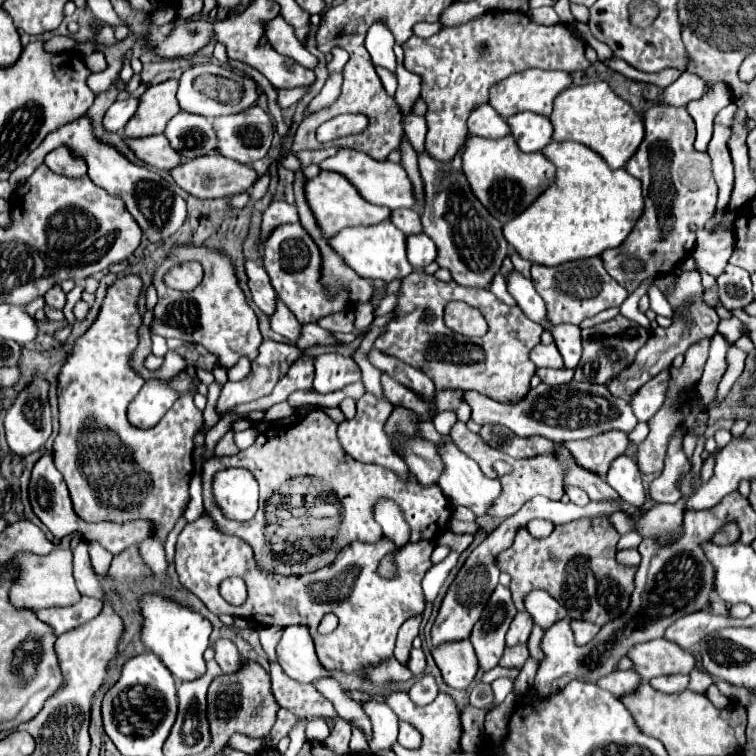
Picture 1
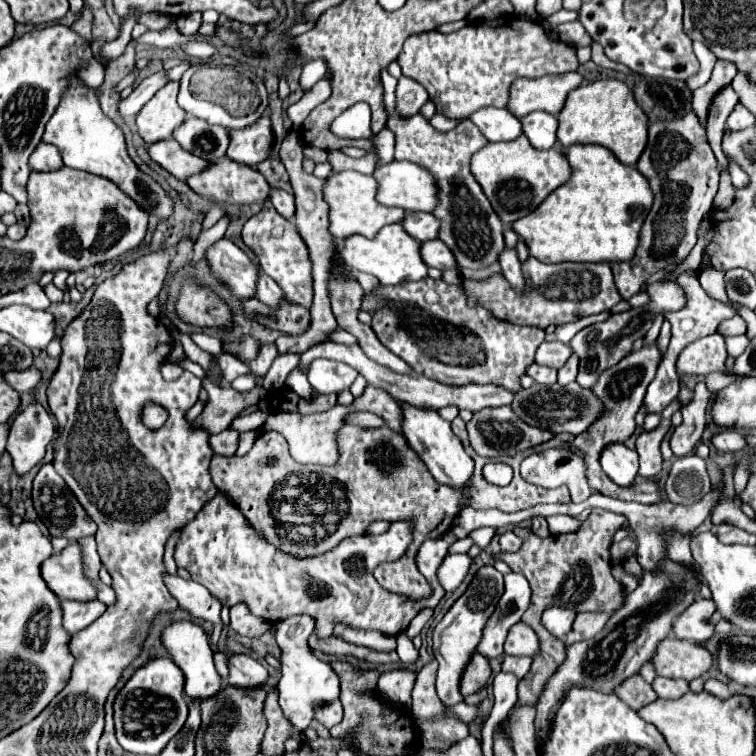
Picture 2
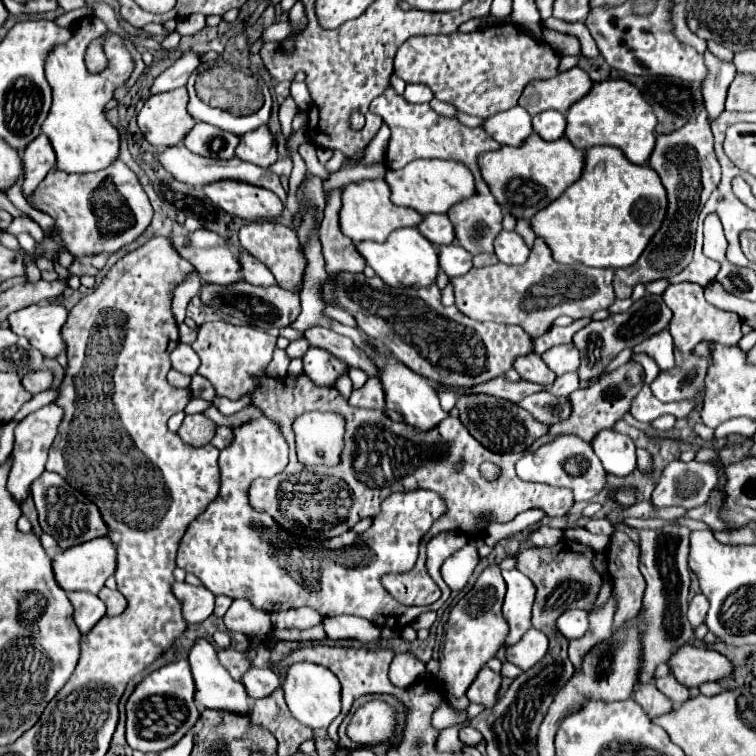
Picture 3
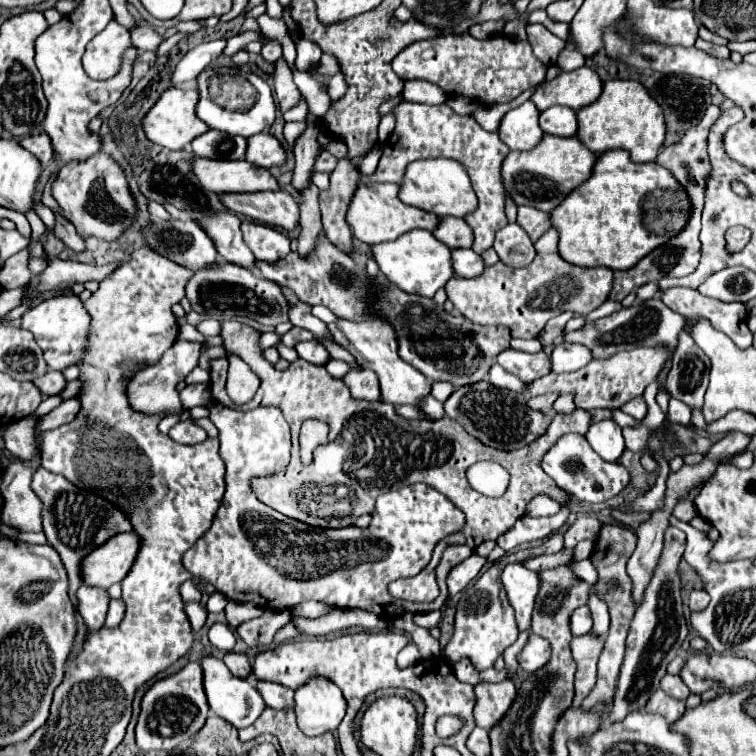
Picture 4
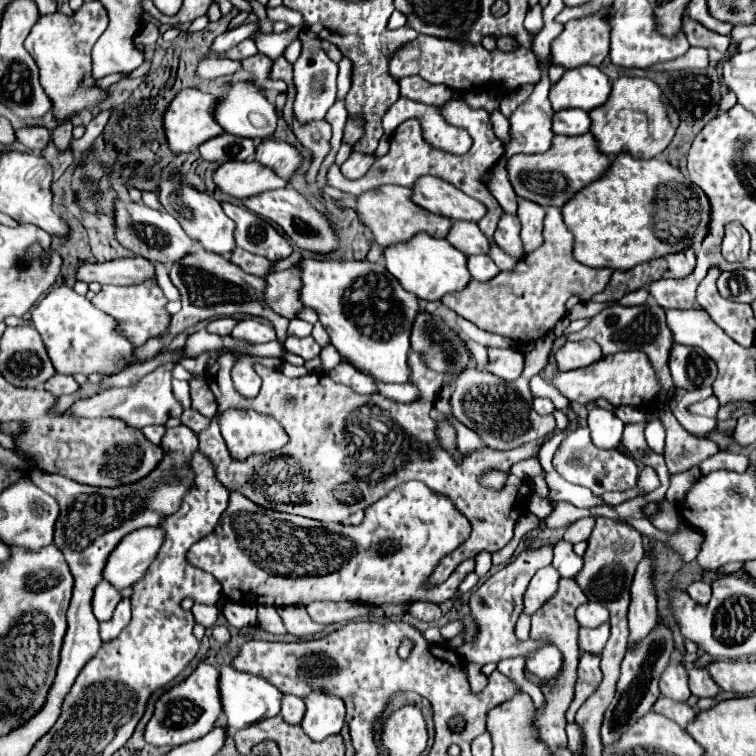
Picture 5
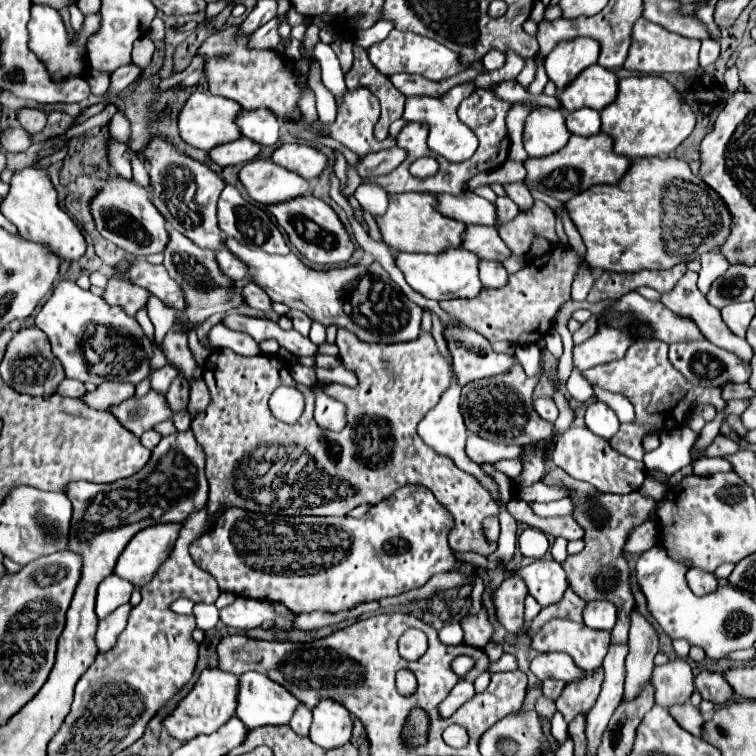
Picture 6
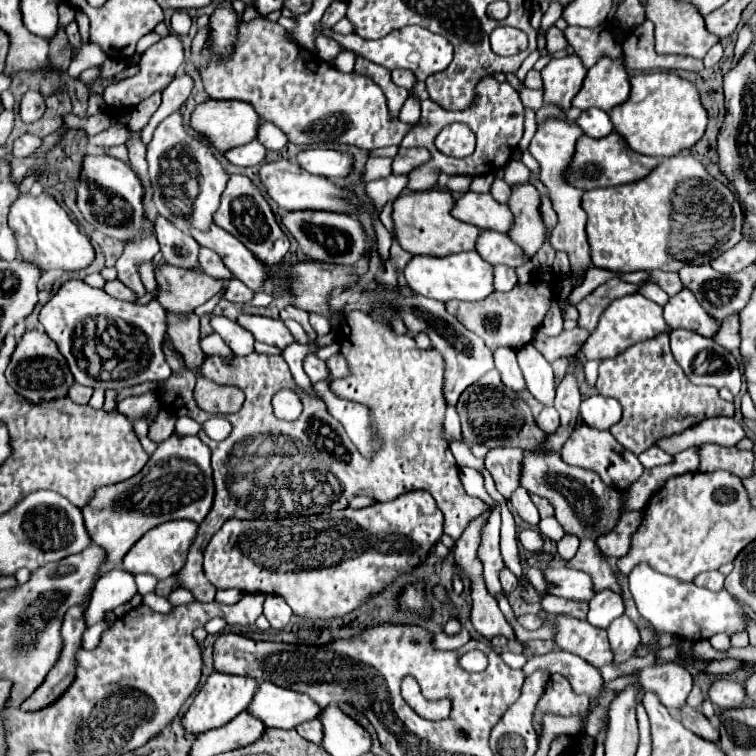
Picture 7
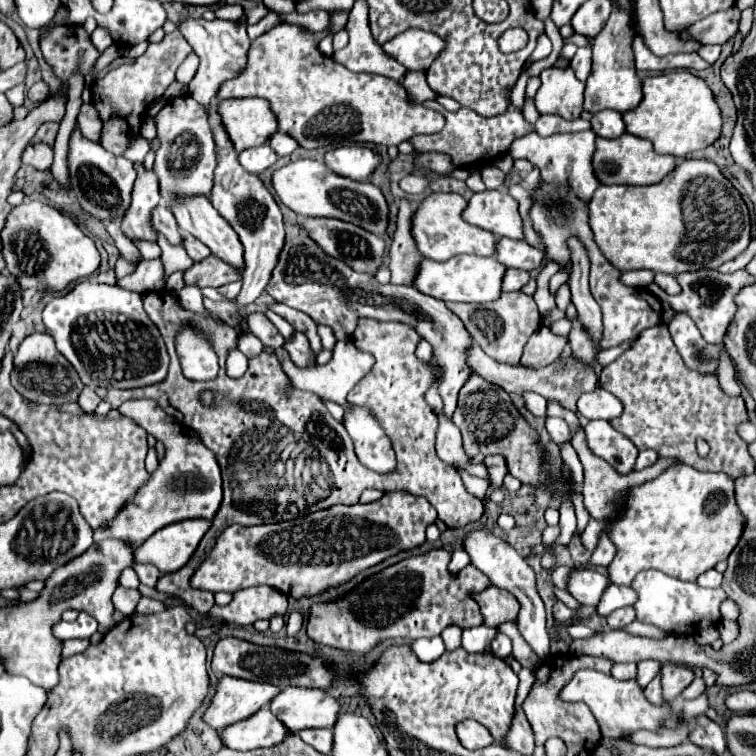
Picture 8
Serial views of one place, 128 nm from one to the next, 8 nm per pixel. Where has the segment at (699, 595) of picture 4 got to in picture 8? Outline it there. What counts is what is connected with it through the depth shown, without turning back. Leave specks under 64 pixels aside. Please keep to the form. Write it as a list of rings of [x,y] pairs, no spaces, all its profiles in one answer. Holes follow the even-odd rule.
[[[708,570],[698,578],[698,584],[704,588],[720,588],[722,584],[722,574],[716,570]]]

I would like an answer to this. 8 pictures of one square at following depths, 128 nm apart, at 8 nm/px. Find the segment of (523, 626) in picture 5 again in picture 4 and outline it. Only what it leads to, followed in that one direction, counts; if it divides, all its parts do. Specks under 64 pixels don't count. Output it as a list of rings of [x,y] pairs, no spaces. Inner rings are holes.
[[[520,632],[518,640],[516,640],[516,642],[512,644],[512,646],[508,646],[508,648],[506,648],[506,652],[504,652],[504,660],[506,660],[506,668],[510,668],[510,672],[508,672],[508,678],[512,678],[514,670],[518,668],[518,662],[516,662],[516,656],[520,654],[522,646],[526,644],[526,640],[528,640],[528,632]]]

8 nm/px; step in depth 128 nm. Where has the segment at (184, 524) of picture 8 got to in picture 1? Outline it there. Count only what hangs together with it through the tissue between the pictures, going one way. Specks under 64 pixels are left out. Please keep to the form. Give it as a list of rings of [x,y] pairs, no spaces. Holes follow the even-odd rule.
[[[56,548],[54,552],[44,554],[44,556],[38,556],[32,552],[18,552],[10,568],[16,570],[14,574],[16,580],[12,580],[12,586],[8,590],[8,598],[14,608],[38,610],[38,608],[48,608],[48,606],[68,606],[80,600],[80,592],[72,576],[72,550]]]

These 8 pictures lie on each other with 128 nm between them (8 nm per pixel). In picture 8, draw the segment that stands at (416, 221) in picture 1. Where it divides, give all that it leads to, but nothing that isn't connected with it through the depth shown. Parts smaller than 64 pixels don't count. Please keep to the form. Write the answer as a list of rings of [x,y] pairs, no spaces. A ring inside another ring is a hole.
[[[500,238],[496,242],[496,260],[500,260],[500,264],[504,264],[506,268],[520,268],[532,272],[542,266],[544,256],[540,250],[532,248],[524,240]]]

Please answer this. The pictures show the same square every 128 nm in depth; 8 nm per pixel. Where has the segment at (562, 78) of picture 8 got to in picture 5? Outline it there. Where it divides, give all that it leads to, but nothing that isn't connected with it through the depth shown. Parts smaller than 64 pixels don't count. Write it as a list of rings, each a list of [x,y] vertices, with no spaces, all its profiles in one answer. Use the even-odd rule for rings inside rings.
[[[608,8],[580,20],[572,20],[564,26],[564,32],[552,42],[552,64],[564,68],[576,68],[582,64],[600,66],[608,56],[610,24]]]

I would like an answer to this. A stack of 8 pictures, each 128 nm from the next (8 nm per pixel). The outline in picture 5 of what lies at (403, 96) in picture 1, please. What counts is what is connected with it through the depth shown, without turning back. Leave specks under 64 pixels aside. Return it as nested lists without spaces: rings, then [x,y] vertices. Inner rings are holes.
[[[408,76],[404,80],[398,80],[398,84],[400,84],[400,96],[420,104],[444,106],[448,100],[452,100],[450,88],[444,88],[442,84],[430,84],[426,80],[420,80],[420,76]]]

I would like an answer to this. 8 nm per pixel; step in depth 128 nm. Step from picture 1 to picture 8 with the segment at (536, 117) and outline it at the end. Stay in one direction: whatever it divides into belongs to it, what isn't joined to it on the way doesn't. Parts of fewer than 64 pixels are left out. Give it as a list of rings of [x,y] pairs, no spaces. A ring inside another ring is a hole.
[[[602,110],[602,112],[594,112],[592,114],[592,130],[596,136],[602,138],[616,138],[624,132],[624,122],[622,122],[622,114],[614,112],[614,110]]]

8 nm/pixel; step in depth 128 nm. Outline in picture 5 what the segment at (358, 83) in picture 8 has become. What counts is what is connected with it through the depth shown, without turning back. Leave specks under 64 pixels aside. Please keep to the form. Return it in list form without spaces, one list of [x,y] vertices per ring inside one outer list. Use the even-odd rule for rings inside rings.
[[[256,54],[252,58],[242,60],[242,68],[254,74],[254,82],[262,90],[276,90],[276,92],[286,92],[286,84],[282,80],[272,80],[270,70],[272,70],[272,60],[264,54]],[[350,118],[344,128],[344,142],[352,146],[360,136],[362,136],[362,122],[358,118]]]

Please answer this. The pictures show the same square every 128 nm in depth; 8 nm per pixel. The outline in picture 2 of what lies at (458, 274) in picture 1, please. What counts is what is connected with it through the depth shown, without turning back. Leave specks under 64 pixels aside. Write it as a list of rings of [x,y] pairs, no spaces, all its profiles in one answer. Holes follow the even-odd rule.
[[[386,68],[380,72],[382,84],[386,90],[386,110],[390,114],[388,128],[396,134],[396,160],[408,160],[414,162],[426,170],[436,180],[438,188],[438,204],[434,208],[434,216],[440,220],[440,232],[438,240],[448,244],[448,248],[454,254],[454,260],[458,268],[472,268],[482,270],[490,264],[498,262],[502,250],[504,250],[504,236],[502,236],[502,224],[492,206],[488,204],[488,198],[484,196],[482,188],[476,184],[474,176],[470,174],[470,156],[478,152],[478,148],[484,148],[488,140],[480,134],[480,130],[470,122],[462,120],[454,130],[450,132],[436,132],[426,118],[416,114],[414,118],[402,120],[394,112],[394,76],[388,74]]]

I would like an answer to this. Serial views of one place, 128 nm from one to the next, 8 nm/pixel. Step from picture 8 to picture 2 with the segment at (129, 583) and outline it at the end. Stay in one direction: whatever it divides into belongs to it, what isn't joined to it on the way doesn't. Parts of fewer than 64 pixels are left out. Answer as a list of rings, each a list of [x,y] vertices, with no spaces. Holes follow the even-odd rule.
[[[98,599],[92,602],[70,602],[62,600],[62,626],[68,634],[74,634],[86,626],[90,626],[90,620],[96,620],[106,610],[107,606]]]

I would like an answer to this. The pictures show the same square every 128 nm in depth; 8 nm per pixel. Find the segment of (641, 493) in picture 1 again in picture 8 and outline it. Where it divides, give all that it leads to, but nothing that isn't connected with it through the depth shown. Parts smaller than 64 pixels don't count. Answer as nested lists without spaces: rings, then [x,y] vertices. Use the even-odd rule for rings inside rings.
[[[596,388],[594,392],[580,396],[578,412],[586,420],[608,420],[610,422],[622,414],[622,402],[608,390]]]

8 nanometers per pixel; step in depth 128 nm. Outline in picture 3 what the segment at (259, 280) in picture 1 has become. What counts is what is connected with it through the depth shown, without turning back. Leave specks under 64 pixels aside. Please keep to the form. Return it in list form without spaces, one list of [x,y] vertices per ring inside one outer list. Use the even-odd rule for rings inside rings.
[[[196,230],[172,236],[174,248],[184,256],[196,270],[202,282],[230,286],[242,280],[238,254],[230,244],[210,230]]]

